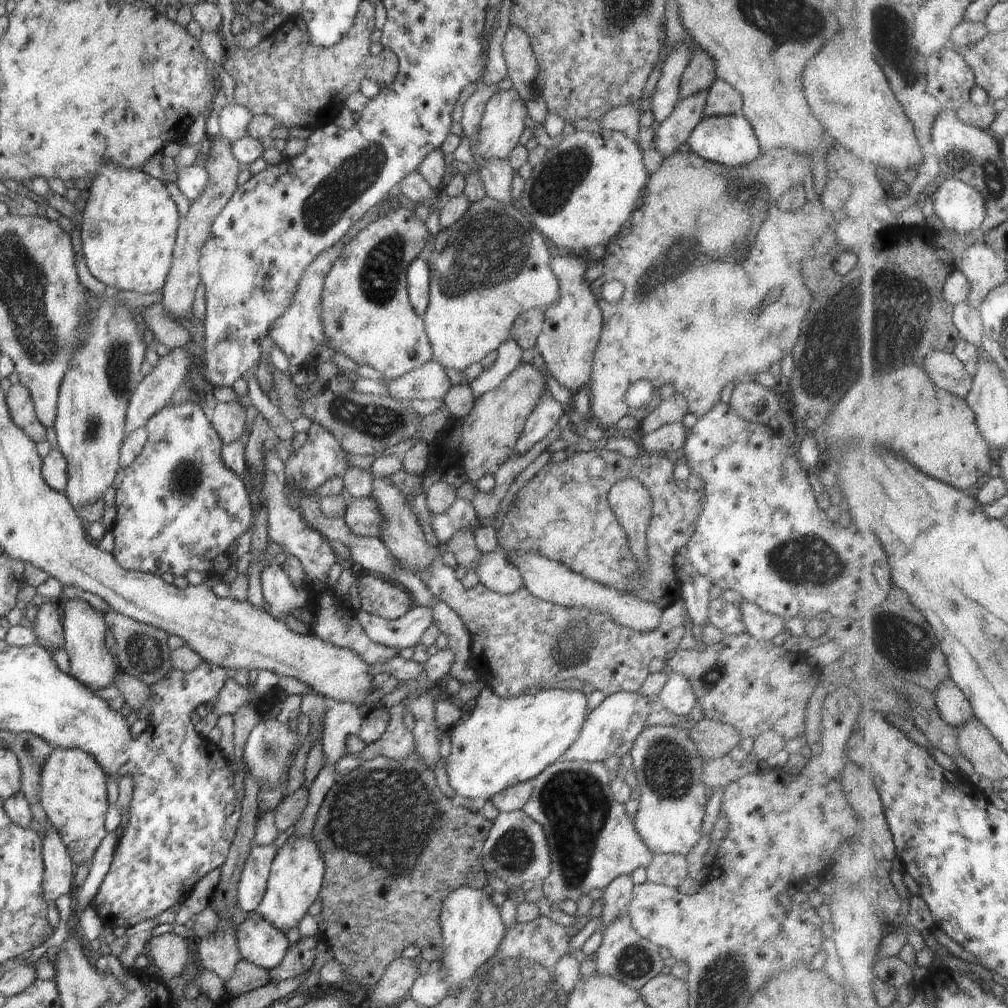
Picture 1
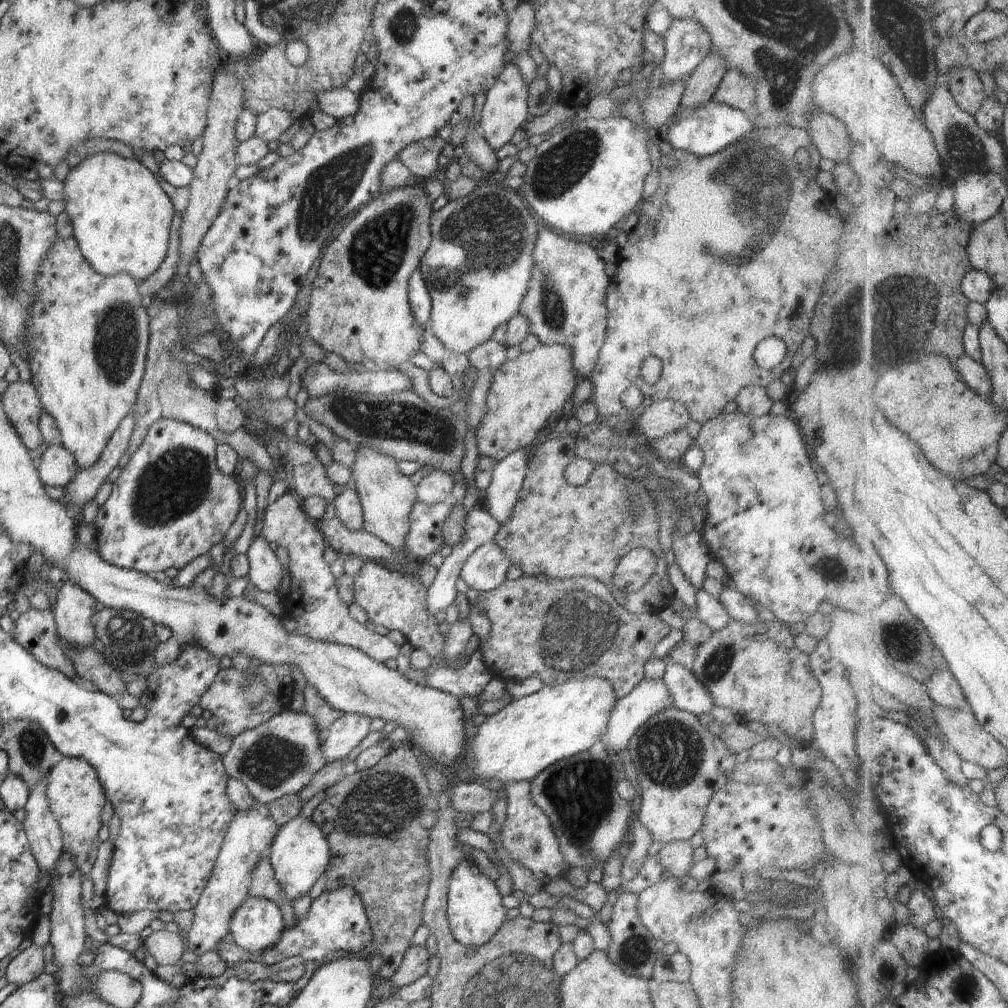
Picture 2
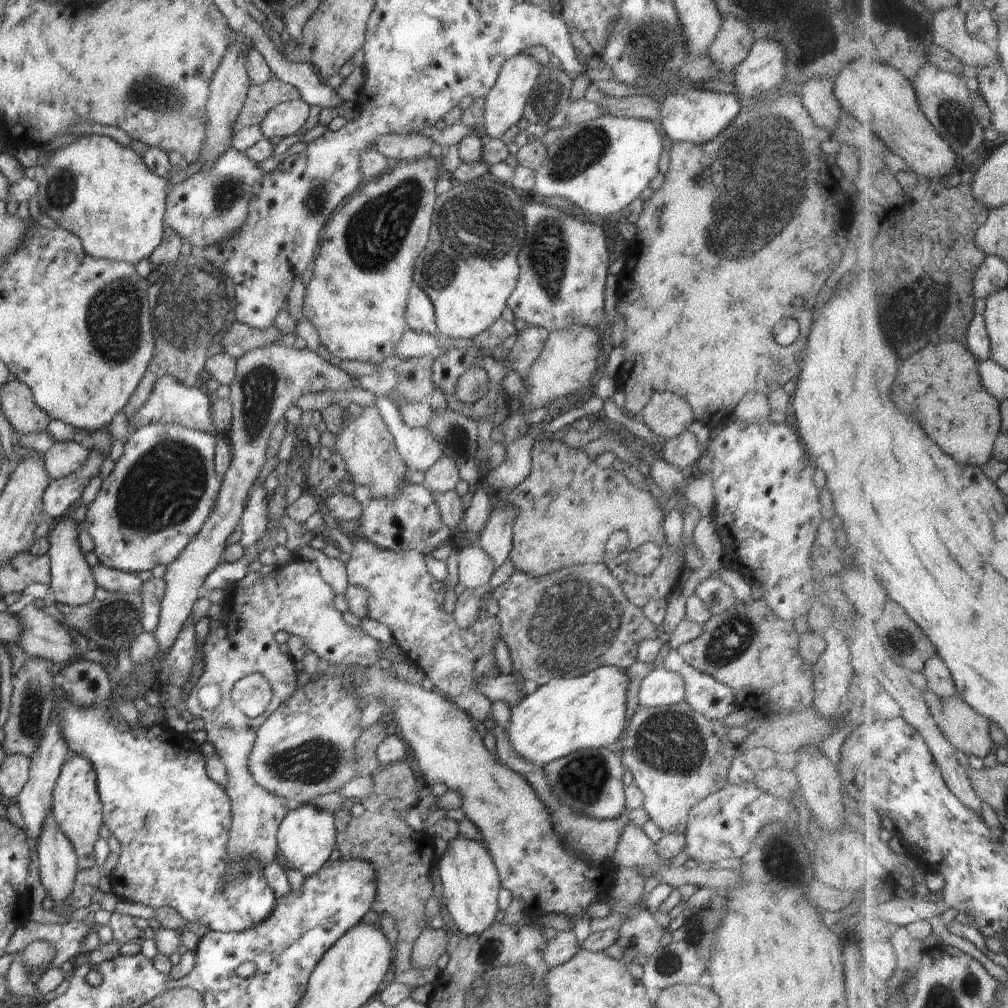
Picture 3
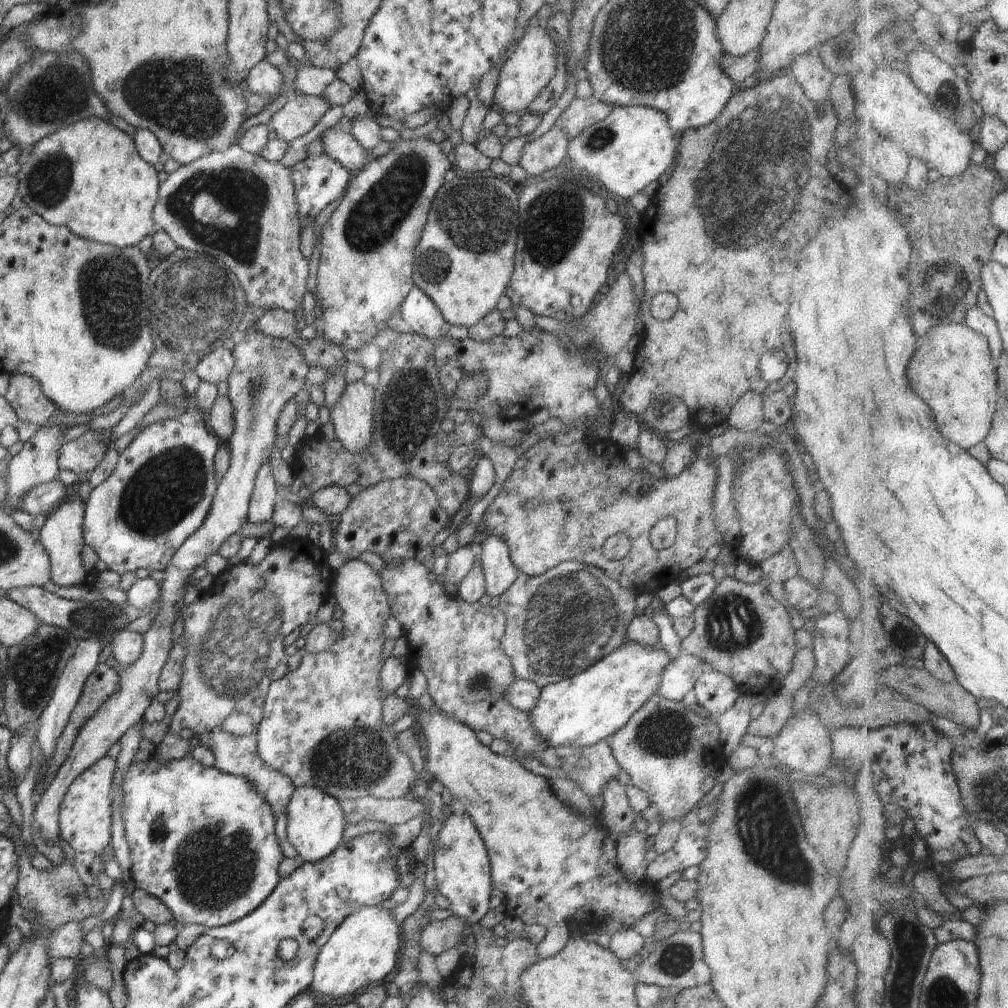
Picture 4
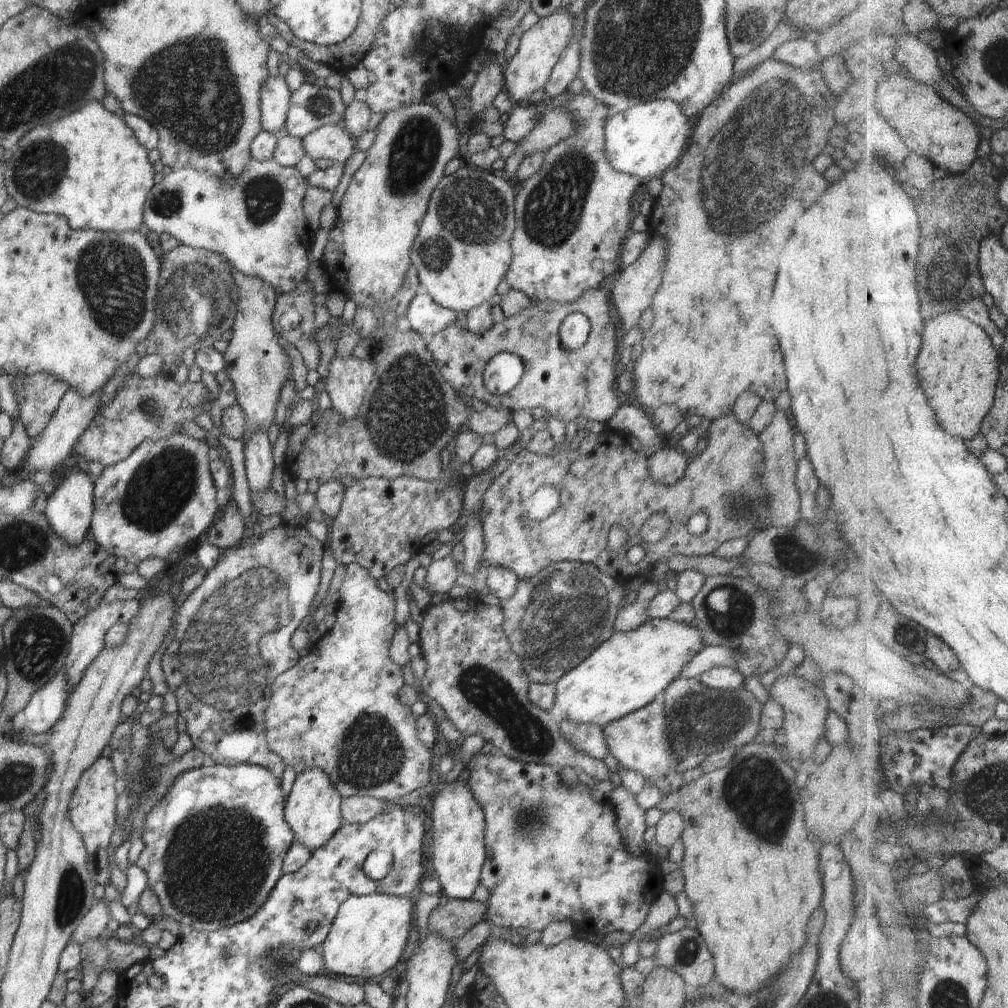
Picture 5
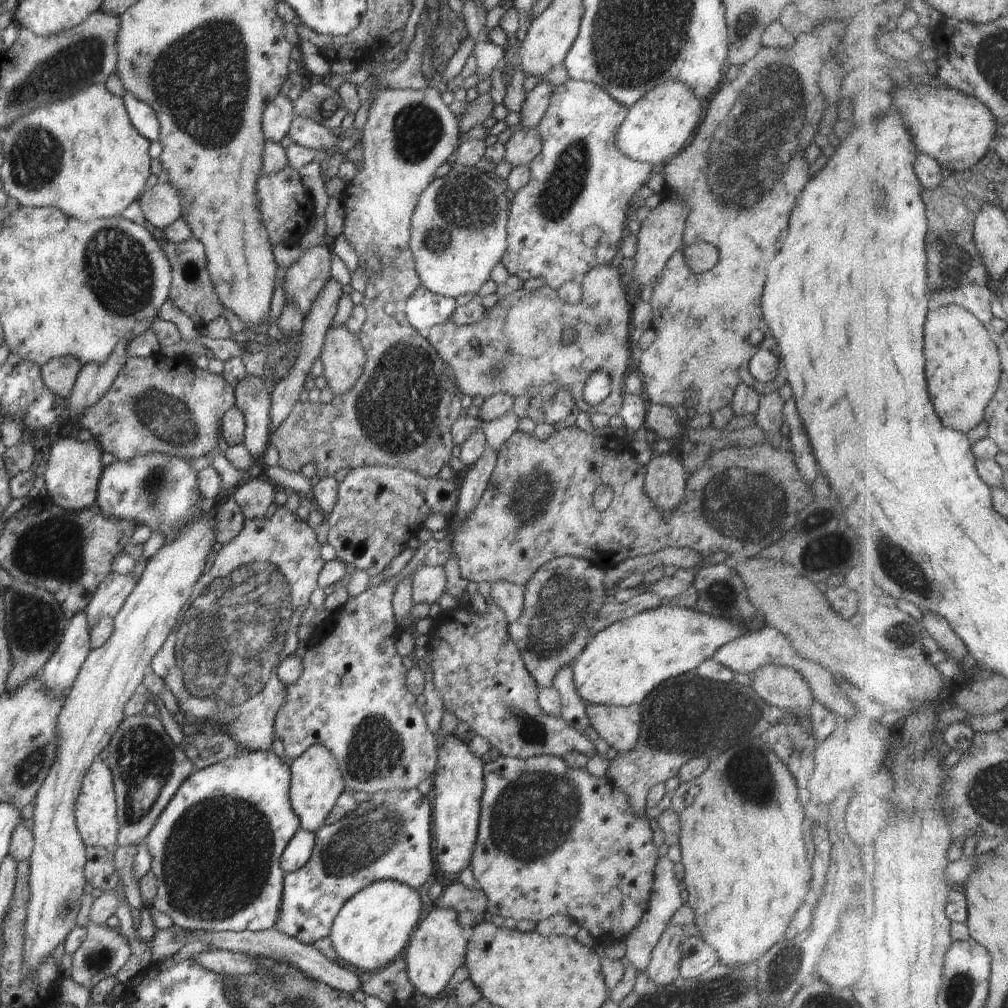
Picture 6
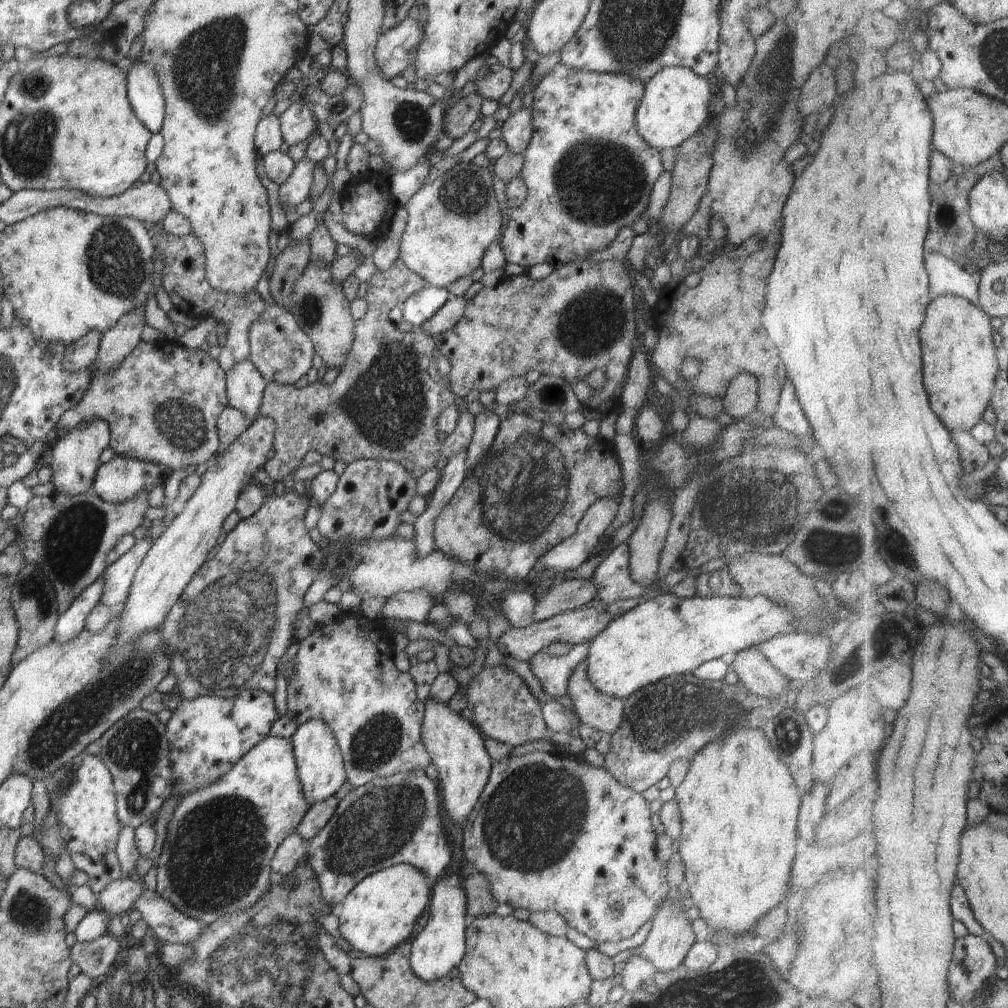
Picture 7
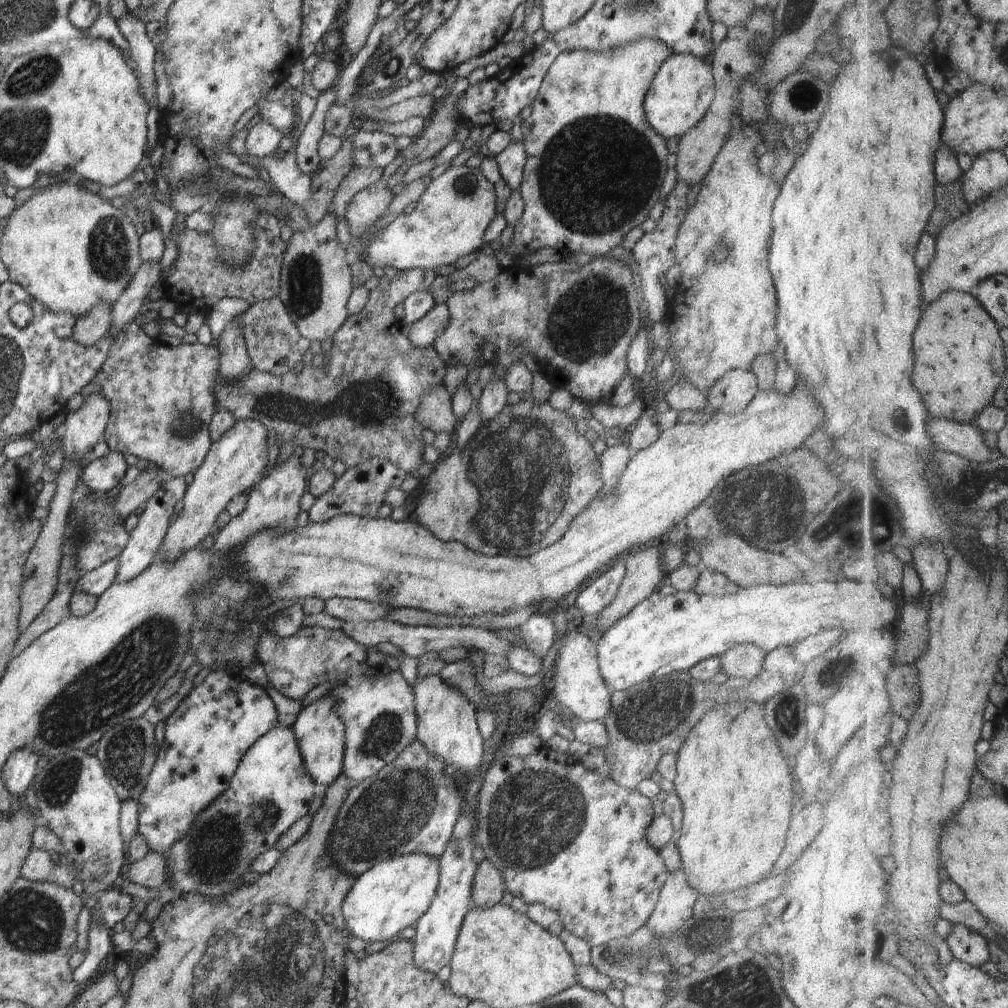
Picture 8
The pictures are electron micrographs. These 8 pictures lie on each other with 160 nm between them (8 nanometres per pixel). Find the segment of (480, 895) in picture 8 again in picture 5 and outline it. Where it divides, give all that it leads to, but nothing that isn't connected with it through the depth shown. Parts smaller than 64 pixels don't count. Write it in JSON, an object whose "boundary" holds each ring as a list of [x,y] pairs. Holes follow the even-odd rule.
{"boundary":[[[446,897],[431,910],[427,924],[430,931],[457,942],[470,928],[487,918],[486,912],[487,905],[480,901]]]}

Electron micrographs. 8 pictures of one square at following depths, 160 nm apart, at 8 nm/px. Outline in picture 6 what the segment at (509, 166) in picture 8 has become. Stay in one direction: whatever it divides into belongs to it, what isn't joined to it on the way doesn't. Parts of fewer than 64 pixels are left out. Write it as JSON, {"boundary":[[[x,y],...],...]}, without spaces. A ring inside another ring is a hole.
{"boundary":[[[538,82],[537,85],[528,92],[526,100],[520,110],[520,124],[515,129],[529,129],[537,127],[544,118],[544,113],[549,105],[549,96],[552,94],[553,86],[546,82]]]}

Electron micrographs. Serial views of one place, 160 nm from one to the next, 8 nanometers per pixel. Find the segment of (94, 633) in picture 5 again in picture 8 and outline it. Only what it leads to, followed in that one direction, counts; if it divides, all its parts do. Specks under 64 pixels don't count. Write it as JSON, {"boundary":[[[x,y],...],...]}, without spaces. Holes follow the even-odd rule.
{"boundary":[[[168,477],[158,487],[158,490],[146,501],[143,512],[138,517],[138,524],[129,534],[128,544],[119,554],[119,567],[115,578],[116,581],[127,581],[135,577],[140,571],[148,568],[159,554],[159,548],[163,545],[163,538],[167,533],[168,518],[174,510],[174,506],[182,500],[187,489],[187,484],[182,477]]]}

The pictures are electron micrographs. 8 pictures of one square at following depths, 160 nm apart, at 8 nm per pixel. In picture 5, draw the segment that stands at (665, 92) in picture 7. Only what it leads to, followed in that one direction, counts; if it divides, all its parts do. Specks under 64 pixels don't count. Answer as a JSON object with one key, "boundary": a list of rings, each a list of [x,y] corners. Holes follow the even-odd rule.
{"boundary":[[[654,99],[638,103],[627,111],[609,114],[605,123],[605,153],[618,172],[631,174],[644,184],[654,177],[661,177],[681,159],[692,128],[690,119],[676,101]]]}

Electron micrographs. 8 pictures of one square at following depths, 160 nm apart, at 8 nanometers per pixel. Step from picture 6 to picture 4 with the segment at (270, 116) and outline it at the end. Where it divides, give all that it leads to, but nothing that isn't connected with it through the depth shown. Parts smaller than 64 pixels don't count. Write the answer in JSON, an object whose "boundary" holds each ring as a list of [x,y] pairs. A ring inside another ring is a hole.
{"boundary":[[[264,58],[250,69],[244,86],[251,93],[257,94],[263,99],[275,100],[280,95],[282,85],[285,82],[283,74]]]}

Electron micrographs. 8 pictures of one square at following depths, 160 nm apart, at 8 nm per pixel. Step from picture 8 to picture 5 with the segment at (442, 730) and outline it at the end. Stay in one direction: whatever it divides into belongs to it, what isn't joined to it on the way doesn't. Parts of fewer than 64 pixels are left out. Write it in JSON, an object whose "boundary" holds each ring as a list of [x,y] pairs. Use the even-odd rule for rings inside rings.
{"boundary":[[[456,779],[450,783],[439,784],[435,788],[432,808],[434,838],[432,838],[432,868],[436,872],[440,888],[446,897],[455,899],[472,899],[475,888],[480,884],[480,873],[485,861],[485,818],[482,807],[473,795],[466,781]]]}

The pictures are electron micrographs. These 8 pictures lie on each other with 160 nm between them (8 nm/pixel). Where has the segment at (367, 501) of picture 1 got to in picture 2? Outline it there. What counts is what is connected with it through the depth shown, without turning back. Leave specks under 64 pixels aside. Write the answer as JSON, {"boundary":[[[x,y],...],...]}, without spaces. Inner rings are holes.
{"boundary":[[[349,485],[342,491],[332,503],[335,516],[339,521],[351,531],[361,531],[365,523],[365,514],[363,508],[352,485]]]}

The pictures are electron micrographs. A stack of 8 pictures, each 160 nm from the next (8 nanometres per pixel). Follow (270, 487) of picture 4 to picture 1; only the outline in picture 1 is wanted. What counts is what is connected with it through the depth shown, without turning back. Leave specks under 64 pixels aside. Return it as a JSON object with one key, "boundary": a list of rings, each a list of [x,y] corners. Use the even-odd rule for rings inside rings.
{"boundary":[[[266,560],[259,574],[261,589],[271,606],[270,614],[280,620],[285,620],[284,614],[298,614],[307,602],[307,592],[292,584],[288,575],[282,570],[279,562]]]}

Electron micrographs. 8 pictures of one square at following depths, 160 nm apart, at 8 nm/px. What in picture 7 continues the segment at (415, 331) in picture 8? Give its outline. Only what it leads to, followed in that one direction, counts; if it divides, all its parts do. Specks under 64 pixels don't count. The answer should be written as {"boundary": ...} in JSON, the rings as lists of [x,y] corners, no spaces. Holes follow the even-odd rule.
{"boundary":[[[450,296],[426,322],[423,322],[418,329],[430,338],[435,338],[443,331],[450,330],[461,319],[464,314],[466,299],[462,297]]]}

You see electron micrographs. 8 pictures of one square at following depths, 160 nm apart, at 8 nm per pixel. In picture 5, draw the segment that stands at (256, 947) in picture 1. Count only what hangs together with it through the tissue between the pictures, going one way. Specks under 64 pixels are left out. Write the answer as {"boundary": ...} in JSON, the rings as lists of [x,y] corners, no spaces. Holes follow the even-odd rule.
{"boundary":[[[216,763],[213,766],[202,765],[200,768],[189,770],[179,776],[169,788],[169,793],[148,814],[141,834],[143,849],[137,860],[132,863],[142,868],[146,873],[148,886],[157,894],[163,908],[163,918],[176,920],[176,922],[180,922],[184,926],[190,926],[192,931],[198,932],[222,930],[252,918],[252,915],[258,912],[266,902],[278,879],[283,875],[284,872],[281,868],[284,857],[296,840],[294,831],[287,823],[284,807],[285,800],[284,795],[282,795],[281,784],[272,774],[272,771],[269,771],[265,766],[250,763],[235,765],[219,765]]]}

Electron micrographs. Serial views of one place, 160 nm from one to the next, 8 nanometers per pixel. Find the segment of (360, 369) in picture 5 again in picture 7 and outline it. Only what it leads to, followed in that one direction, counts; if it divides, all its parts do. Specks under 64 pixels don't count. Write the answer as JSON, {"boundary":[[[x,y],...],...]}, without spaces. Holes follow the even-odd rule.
{"boundary":[[[308,261],[304,272],[293,284],[292,302],[289,311],[311,338],[316,354],[323,358],[326,366],[343,367],[345,356],[351,349],[354,338],[354,319],[349,298],[340,283],[333,281],[331,264],[324,261]]]}

